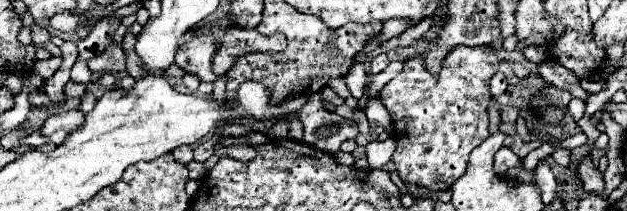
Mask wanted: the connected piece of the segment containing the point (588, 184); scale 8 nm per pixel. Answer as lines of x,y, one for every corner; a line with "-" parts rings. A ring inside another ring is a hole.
585,156
581,158
581,162
577,164
577,172
583,180
583,188
589,192
589,194
603,194
603,174
593,166
591,162
591,156

